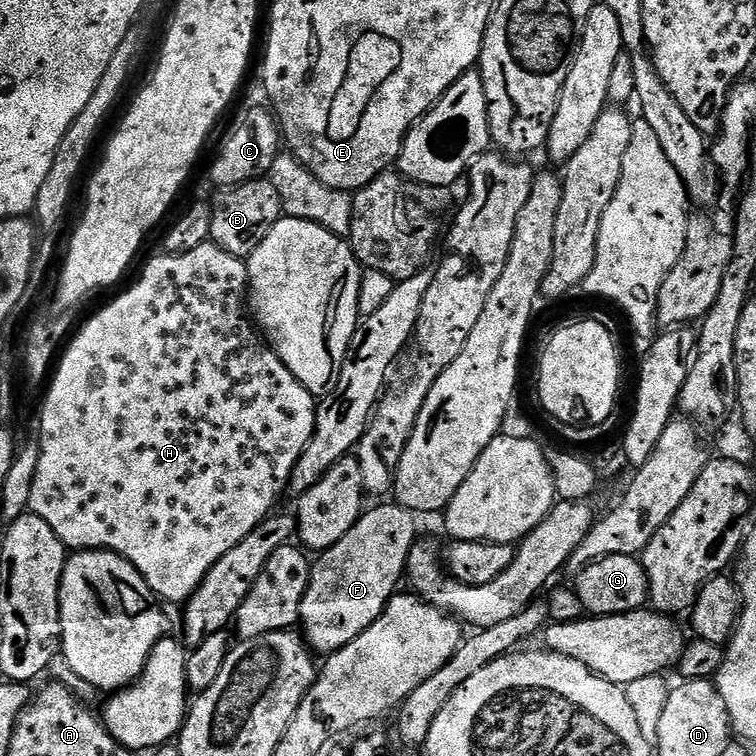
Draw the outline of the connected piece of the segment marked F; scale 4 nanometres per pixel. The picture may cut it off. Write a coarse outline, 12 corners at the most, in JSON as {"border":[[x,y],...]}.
{"border":[[369,507],[311,565],[299,627],[342,650],[406,576],[417,517]]}

